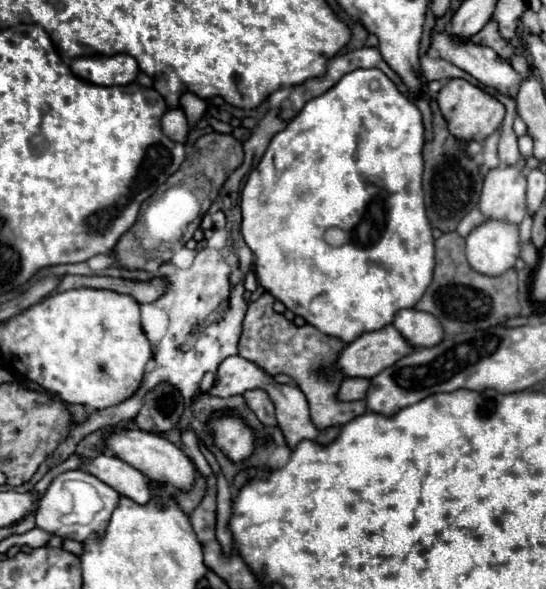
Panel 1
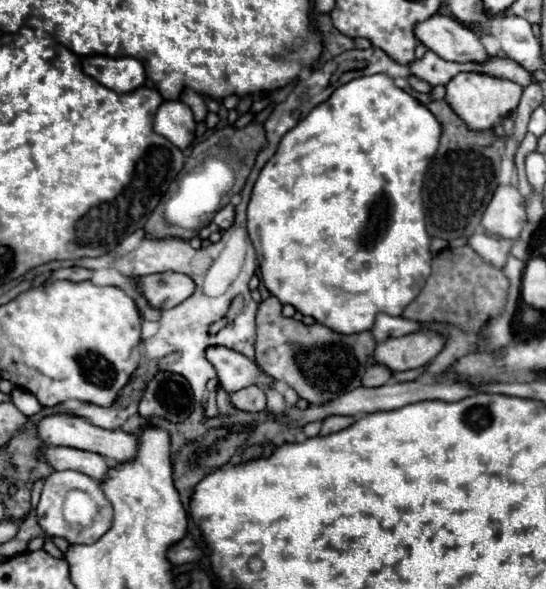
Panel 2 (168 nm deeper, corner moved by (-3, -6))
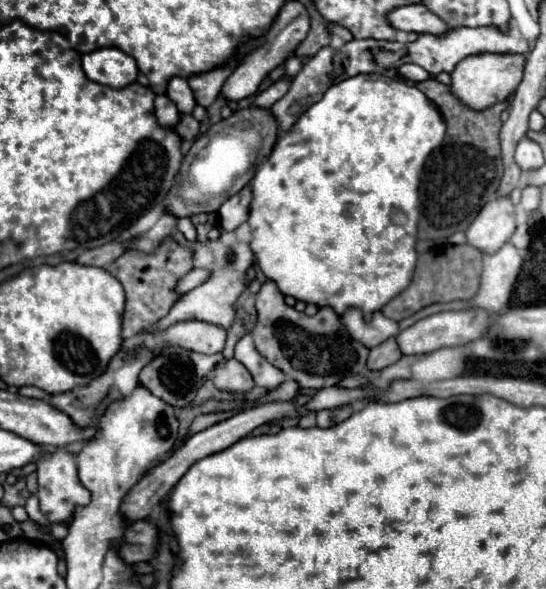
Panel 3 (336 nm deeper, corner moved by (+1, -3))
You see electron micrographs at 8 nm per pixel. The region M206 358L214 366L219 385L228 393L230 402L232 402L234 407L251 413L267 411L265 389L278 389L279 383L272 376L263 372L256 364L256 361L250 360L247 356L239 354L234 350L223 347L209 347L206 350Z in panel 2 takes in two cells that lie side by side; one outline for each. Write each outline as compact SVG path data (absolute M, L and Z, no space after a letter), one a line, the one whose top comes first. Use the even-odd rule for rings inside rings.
M209 347L206 350L206 358L214 366L219 385L228 395L250 386L262 389L279 388L277 380L263 372L256 361L234 350Z
M250 386L249 388L243 388L229 394L230 402L238 410L244 412L259 413L267 411L267 396L265 389L256 386Z

